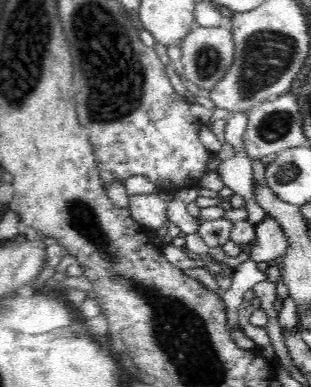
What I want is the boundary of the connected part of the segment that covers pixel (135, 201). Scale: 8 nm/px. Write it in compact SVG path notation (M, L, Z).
M158 193L129 196L131 218L144 226L149 232L157 231L168 222L168 202Z

